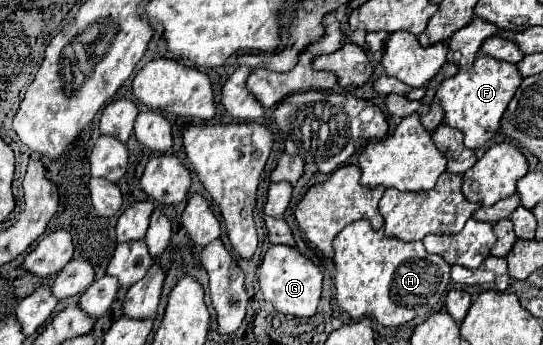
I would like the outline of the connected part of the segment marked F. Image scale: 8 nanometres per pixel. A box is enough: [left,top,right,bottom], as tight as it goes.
[436,36,524,150]

